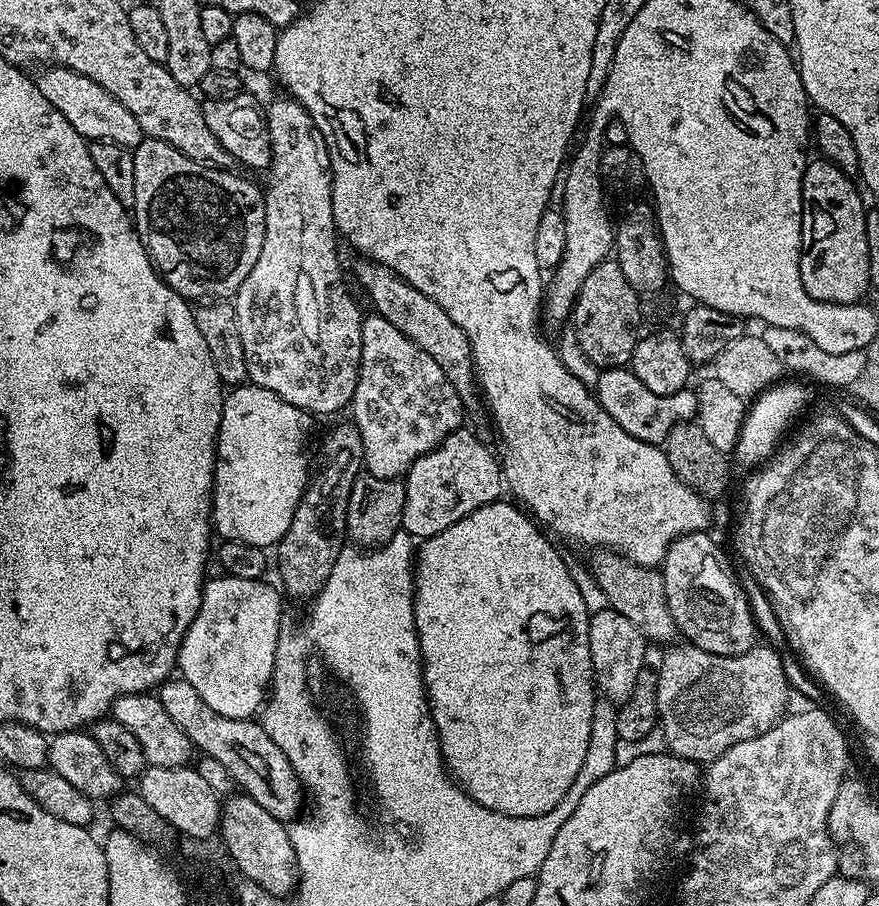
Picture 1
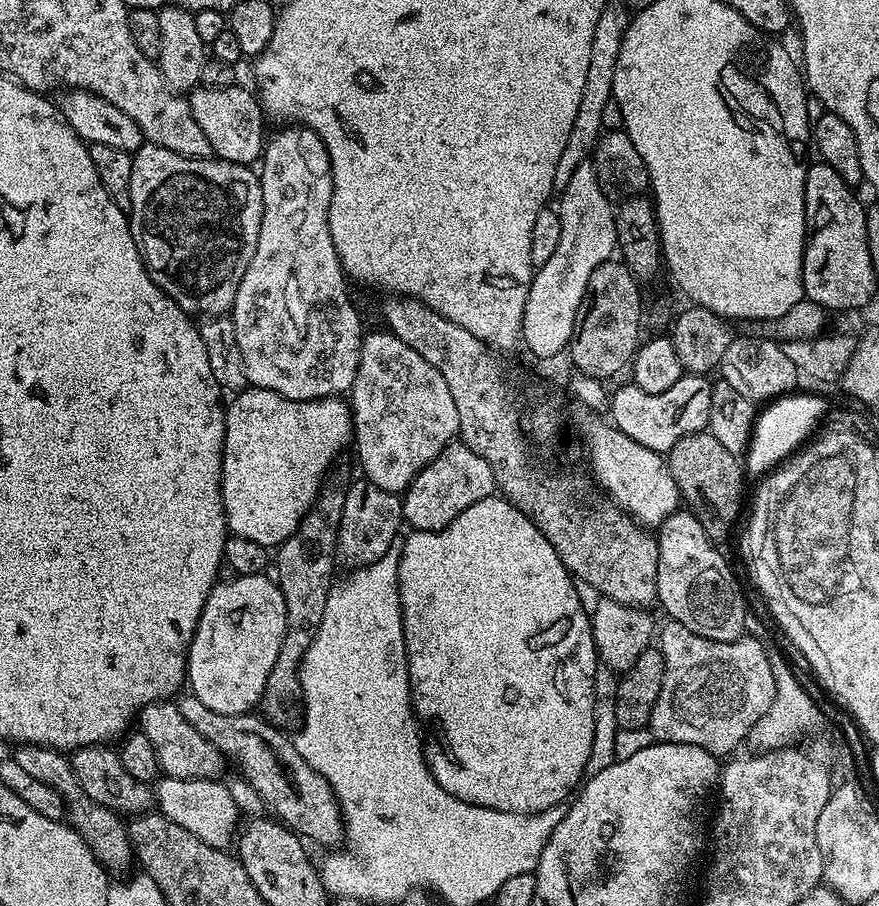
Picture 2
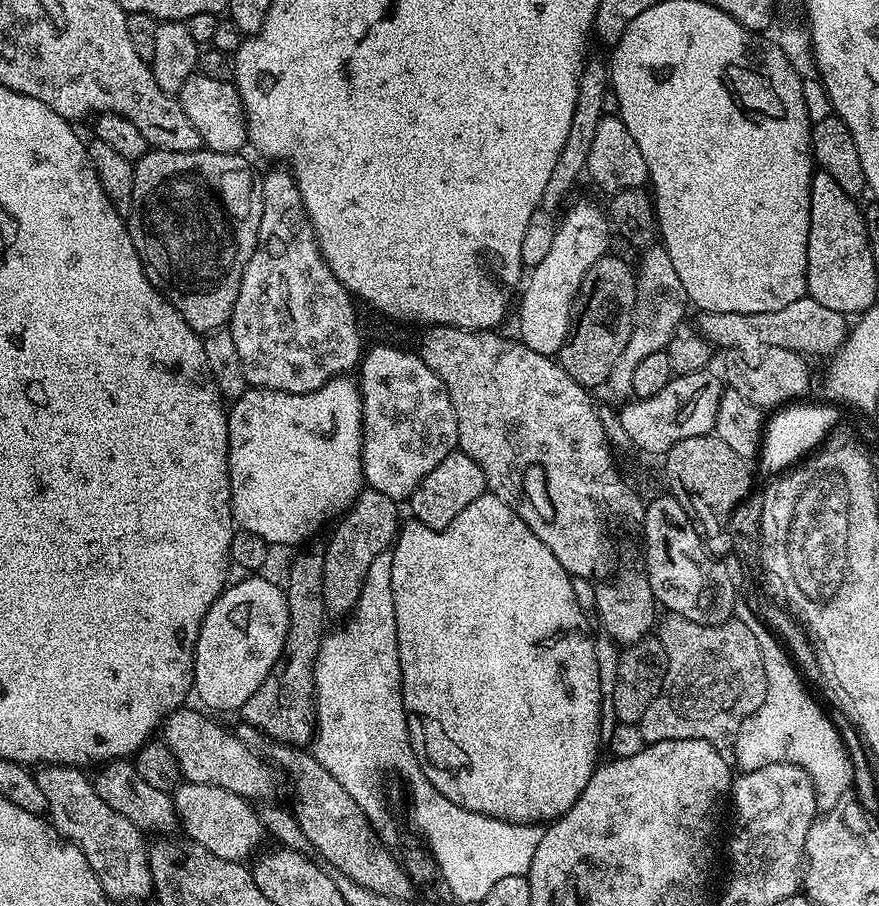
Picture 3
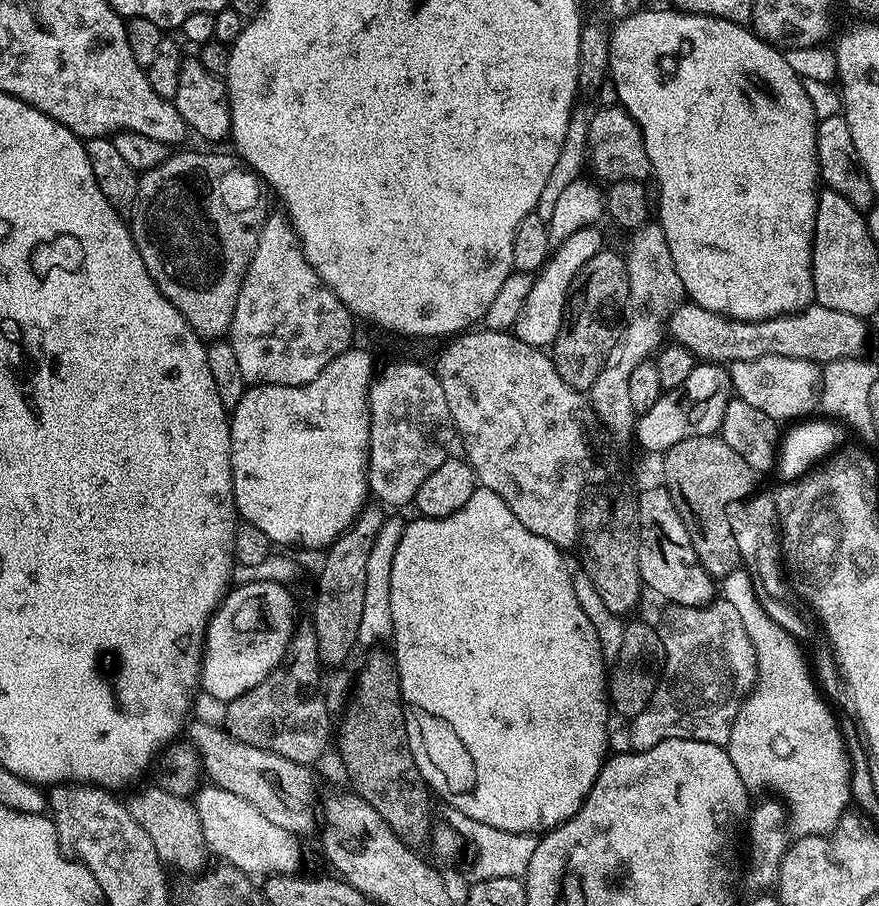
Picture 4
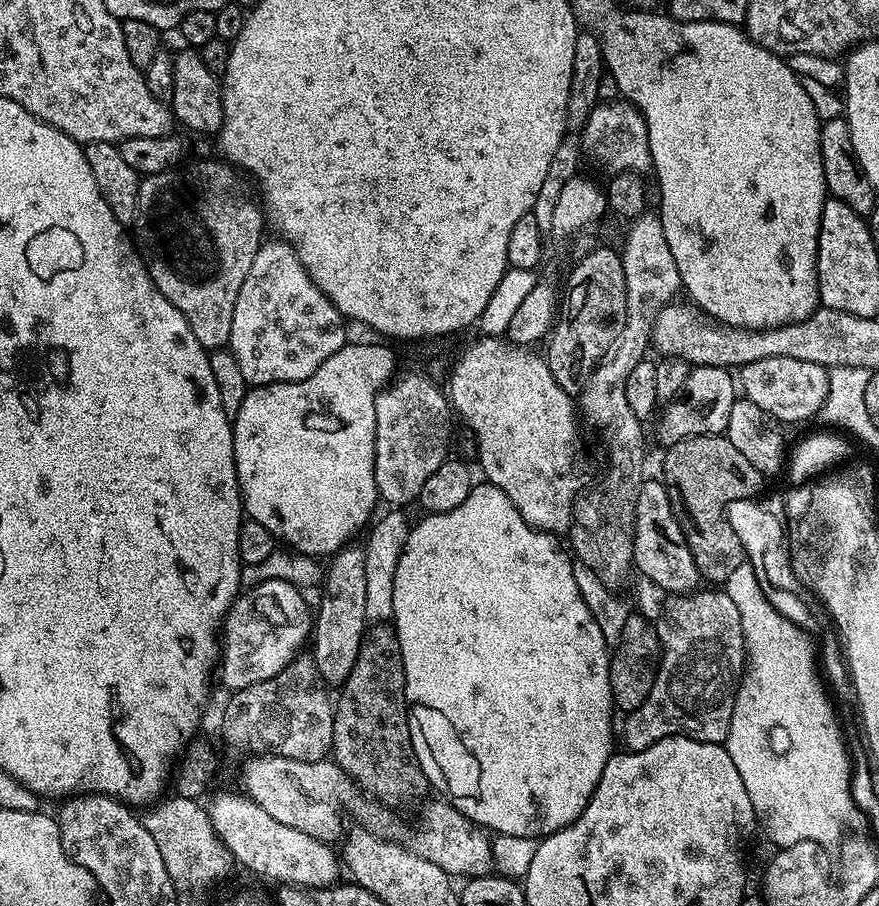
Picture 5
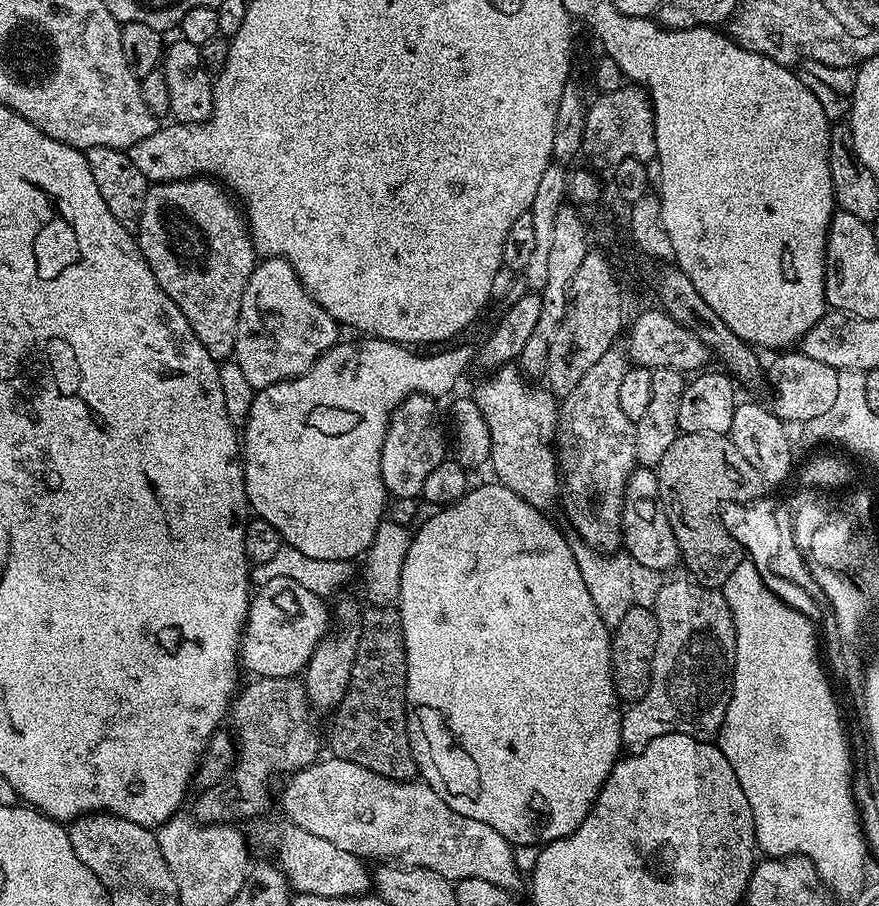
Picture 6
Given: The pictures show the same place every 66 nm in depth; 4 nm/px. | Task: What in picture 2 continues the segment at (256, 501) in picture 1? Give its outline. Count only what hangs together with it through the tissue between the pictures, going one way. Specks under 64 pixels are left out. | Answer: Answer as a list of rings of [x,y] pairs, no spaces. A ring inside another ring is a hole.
[[[247,387],[224,414],[224,461],[220,493],[231,535],[250,538],[266,549],[283,544],[319,496],[324,471],[353,439],[347,399],[288,400],[265,388]]]

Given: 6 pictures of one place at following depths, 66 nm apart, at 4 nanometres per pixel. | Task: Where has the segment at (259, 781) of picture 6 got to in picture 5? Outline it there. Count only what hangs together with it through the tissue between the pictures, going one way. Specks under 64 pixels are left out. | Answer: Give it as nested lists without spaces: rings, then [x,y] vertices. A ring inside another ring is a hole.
[[[311,655],[296,656],[274,678],[235,689],[224,704],[220,732],[226,743],[237,744],[247,754],[285,756],[302,762],[323,760],[334,742],[334,704],[323,690]]]

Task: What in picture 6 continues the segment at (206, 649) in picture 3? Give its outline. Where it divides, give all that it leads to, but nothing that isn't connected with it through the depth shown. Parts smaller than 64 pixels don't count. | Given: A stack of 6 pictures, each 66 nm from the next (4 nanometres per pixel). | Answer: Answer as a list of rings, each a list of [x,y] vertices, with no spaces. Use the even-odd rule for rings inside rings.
[[[274,578],[274,582],[259,585],[251,593],[248,602],[248,618],[244,621],[244,631],[240,638],[240,663],[245,673],[253,672],[253,677],[269,676],[282,678],[303,673],[310,662],[314,650],[322,643],[330,631],[330,608],[325,597],[310,594],[306,586],[298,586],[298,582],[290,578]]]

